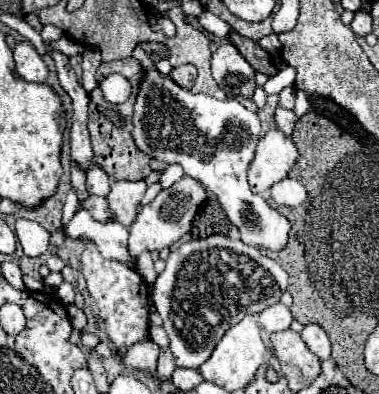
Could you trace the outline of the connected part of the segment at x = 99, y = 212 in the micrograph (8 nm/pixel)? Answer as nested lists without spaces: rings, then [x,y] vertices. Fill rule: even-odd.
[[[89,196],[81,207],[91,212],[91,216],[99,222],[108,222],[111,217],[108,202],[101,196]]]

